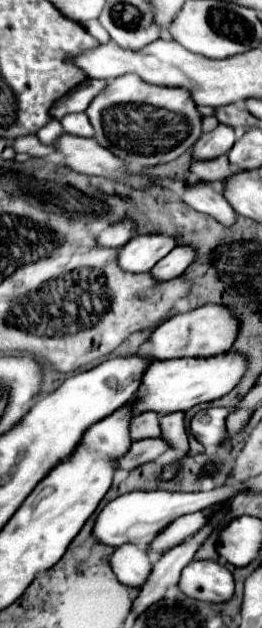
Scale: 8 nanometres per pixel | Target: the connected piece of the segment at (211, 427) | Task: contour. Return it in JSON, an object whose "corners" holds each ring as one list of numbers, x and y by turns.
{"corners":[[212,407,198,411,190,421,190,433,204,445,220,445,226,439,226,415,230,409]]}

